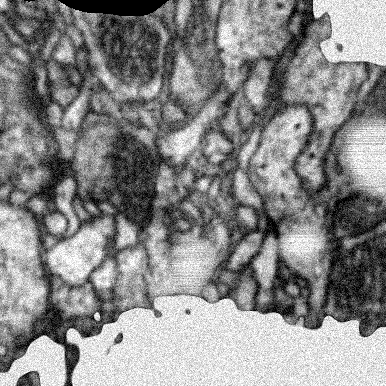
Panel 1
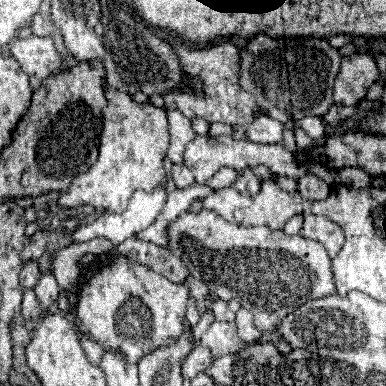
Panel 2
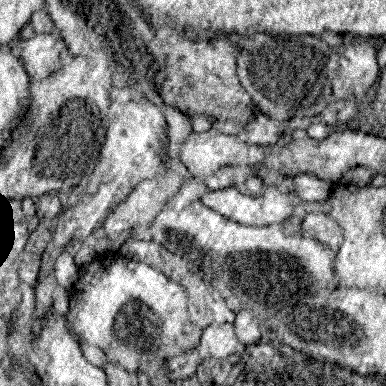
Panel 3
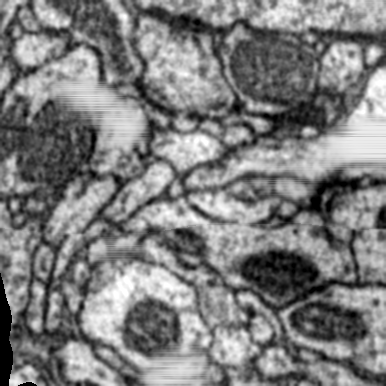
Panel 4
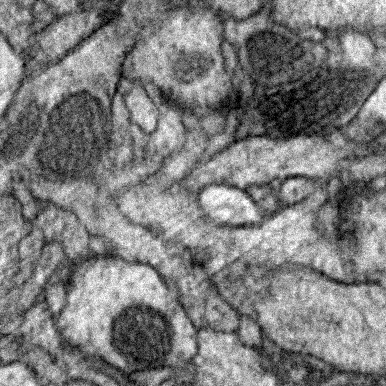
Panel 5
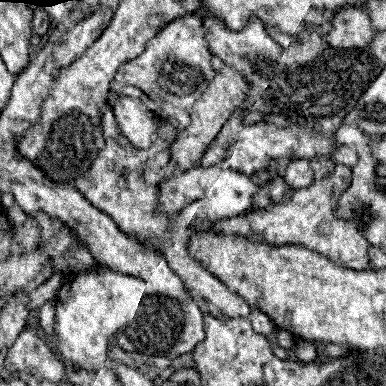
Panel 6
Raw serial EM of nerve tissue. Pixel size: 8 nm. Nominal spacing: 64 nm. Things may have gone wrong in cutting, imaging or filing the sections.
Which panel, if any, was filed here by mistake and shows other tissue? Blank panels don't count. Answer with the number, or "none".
1

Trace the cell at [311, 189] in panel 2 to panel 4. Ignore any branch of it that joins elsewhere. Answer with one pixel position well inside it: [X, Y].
[289, 189]

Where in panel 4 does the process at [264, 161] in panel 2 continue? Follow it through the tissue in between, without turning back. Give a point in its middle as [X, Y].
[187, 152]

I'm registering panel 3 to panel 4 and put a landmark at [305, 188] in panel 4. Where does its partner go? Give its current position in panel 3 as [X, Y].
[319, 187]

